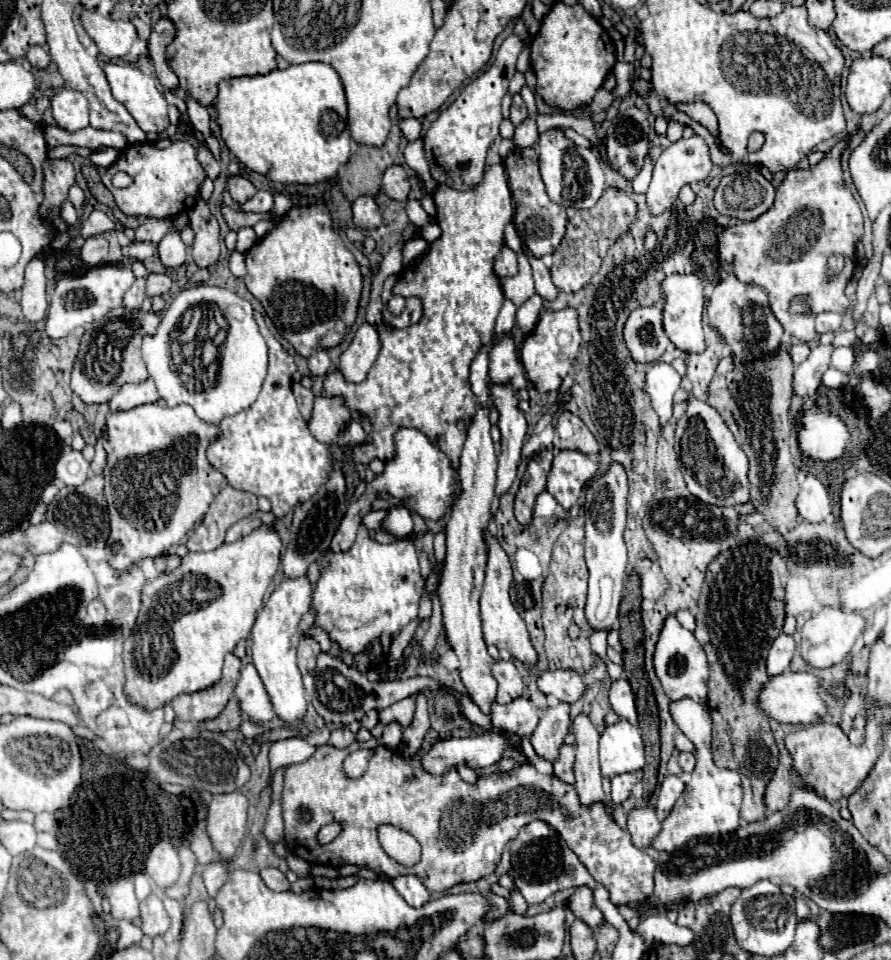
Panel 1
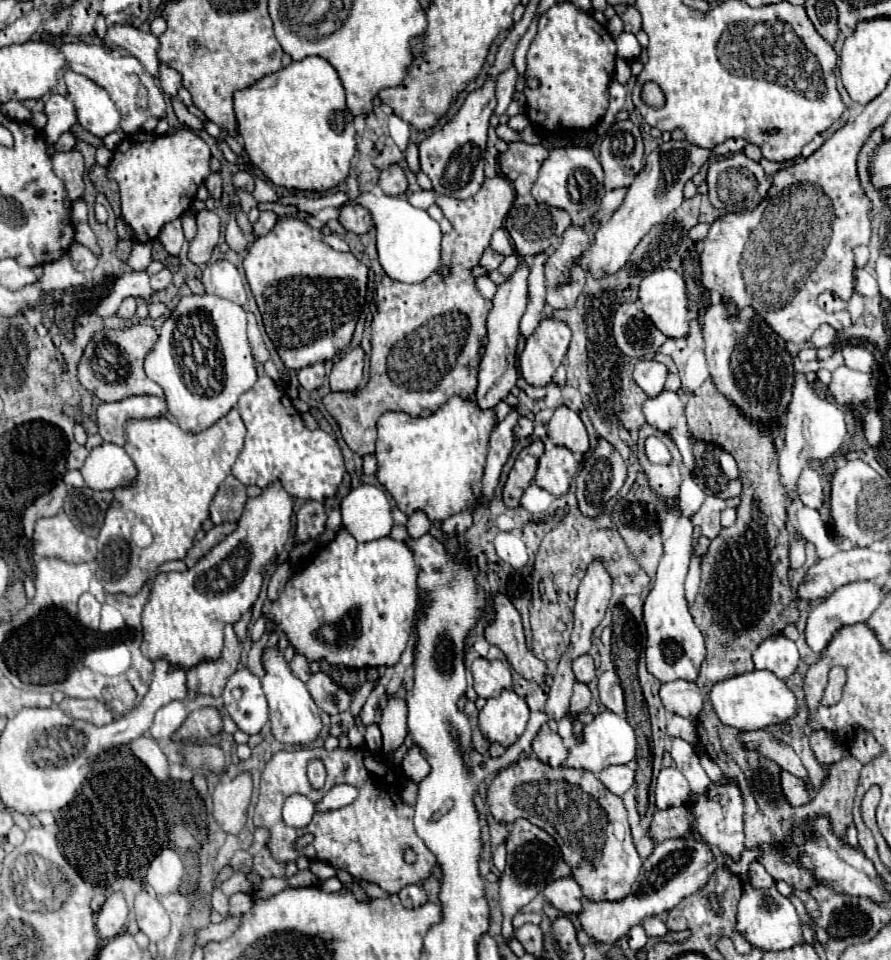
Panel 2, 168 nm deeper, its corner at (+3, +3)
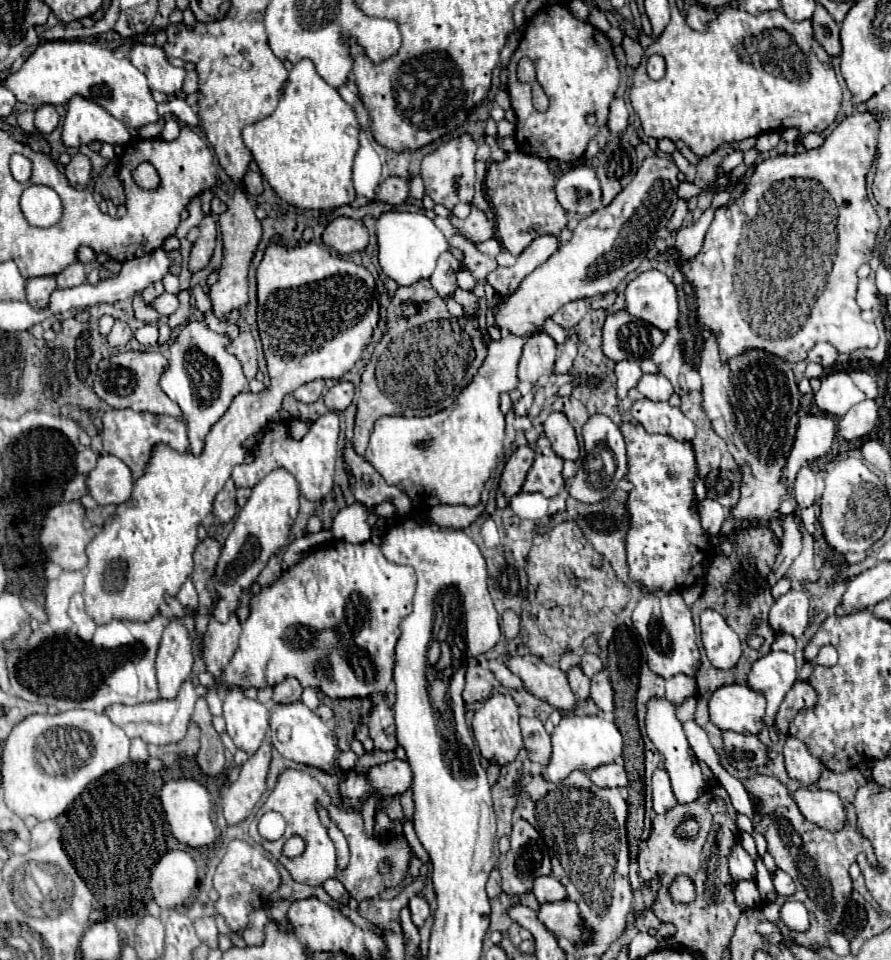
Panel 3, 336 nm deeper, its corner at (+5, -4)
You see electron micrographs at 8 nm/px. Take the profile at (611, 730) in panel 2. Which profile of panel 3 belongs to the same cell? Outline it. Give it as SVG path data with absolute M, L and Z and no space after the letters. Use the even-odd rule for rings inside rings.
M563 714L561 722L553 728L551 742L553 742L551 760L541 770L541 776L545 780L549 780L549 782L563 780L573 770L591 772L593 768L597 768L601 764L611 764L611 762L619 760L619 756L623 752L623 738L621 738L621 732L617 730L615 722L607 722L607 720L599 718L599 716L571 716L571 714Z

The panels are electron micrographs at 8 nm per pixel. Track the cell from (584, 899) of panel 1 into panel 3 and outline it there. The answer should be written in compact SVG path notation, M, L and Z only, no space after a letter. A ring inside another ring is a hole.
M551 874L535 878L533 894L535 894L535 898L541 904L545 904L545 902L559 902L559 900L565 900L565 896L567 896L565 886L557 878L553 878Z

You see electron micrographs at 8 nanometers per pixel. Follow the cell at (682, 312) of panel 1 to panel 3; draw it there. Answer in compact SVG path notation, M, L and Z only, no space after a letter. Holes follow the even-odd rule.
M647 270L625 288L627 312L667 332L677 326L677 288L659 270Z

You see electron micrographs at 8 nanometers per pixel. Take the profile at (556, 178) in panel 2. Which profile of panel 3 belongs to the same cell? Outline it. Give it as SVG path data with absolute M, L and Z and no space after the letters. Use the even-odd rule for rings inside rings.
M589 164L575 166L555 184L557 200L567 212L589 216L601 208L601 188L595 170Z

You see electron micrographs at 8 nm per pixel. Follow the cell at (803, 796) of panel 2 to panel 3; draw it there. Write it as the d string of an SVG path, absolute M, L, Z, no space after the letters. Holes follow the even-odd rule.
M799 788L795 792L795 802L801 814L819 828L825 828L829 832L839 832L845 824L847 810L843 806L843 800L835 792Z

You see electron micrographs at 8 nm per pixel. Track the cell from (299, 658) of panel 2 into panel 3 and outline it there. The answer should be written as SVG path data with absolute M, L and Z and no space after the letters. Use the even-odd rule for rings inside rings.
M289 678L283 684L277 684L273 688L271 702L273 704L291 704L291 702L301 700L301 692L303 692L303 688L301 688L299 680L297 678Z

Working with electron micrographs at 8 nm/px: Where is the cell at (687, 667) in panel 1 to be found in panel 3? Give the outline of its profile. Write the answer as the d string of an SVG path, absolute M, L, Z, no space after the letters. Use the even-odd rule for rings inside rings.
M657 590L657 592L645 594L637 602L631 618L633 618L635 630L639 632L643 644L645 644L647 664L655 674L659 674L663 678L671 678L675 674L695 676L701 662L699 662L697 644L695 644L695 626L693 626L691 610L685 606L681 592Z

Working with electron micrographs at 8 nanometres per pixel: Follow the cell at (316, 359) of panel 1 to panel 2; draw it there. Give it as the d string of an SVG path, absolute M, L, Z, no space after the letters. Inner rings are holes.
M313 363L299 369L299 383L307 391L317 389L323 383L323 379L325 379L325 363Z

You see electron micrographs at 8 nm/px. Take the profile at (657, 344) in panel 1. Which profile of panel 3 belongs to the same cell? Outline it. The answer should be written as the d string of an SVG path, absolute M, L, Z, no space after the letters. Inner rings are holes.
M627 310L609 314L603 326L603 354L611 360L641 362L651 358L665 334L653 324L631 316Z

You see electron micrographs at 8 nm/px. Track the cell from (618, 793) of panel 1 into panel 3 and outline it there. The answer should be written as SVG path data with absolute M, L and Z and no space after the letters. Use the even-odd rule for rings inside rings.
M621 762L603 764L603 766L595 768L593 772L589 772L589 778L593 780L593 784L597 784L601 788L621 788L621 786L629 784Z

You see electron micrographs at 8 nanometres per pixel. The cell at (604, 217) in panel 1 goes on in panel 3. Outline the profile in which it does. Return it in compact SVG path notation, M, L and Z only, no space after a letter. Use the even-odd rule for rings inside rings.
M577 300L577 302L569 302L565 304L555 316L553 316L553 322L559 324L561 328L569 330L573 326L577 326L581 322L581 318L585 316L587 308L585 308L585 302L583 300Z

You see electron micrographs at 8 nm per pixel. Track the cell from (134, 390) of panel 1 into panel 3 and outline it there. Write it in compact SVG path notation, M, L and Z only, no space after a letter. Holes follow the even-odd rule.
M129 408L109 410L103 414L101 436L103 436L103 452L123 460L129 466L133 480L139 480L145 474L145 468L149 466L149 460L151 460L151 452L157 444L167 444L181 454L189 452L189 438L187 438L187 428L183 420L177 420L171 416L157 416L151 412L135 412Z

